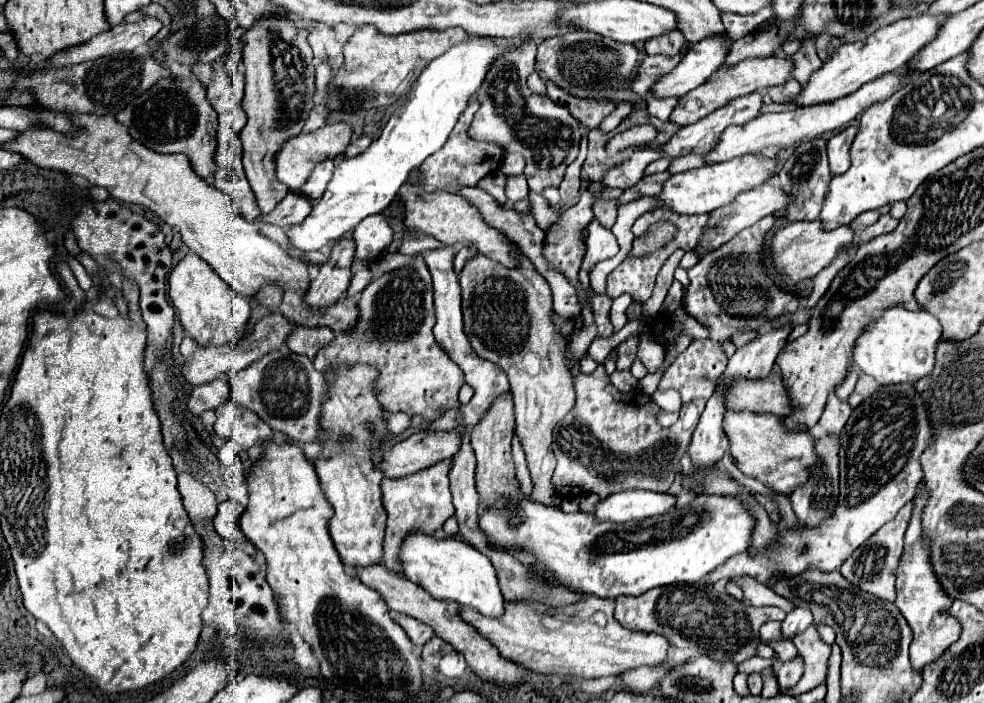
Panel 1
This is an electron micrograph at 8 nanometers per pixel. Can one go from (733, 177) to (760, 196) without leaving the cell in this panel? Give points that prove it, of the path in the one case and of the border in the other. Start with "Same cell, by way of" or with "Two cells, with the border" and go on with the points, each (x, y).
Two cells, with the border (709, 214), (723, 205), (731, 204), (731, 201), (734, 201), (735, 197), (739, 196), (739, 193), (767, 182)

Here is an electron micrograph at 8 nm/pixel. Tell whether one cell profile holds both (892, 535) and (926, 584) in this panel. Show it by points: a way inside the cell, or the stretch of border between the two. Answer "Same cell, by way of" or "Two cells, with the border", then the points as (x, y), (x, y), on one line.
Two cells, with the border (894, 602), (896, 599), (896, 570), (898, 569), (899, 559), (903, 554), (904, 536), (906, 530), (908, 529), (912, 514), (914, 513), (914, 500)

